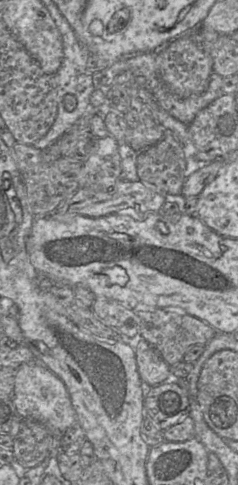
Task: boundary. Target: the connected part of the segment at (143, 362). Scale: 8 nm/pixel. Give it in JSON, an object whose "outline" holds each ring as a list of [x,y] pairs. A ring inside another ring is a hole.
{"outline":[[[144,339],[128,341],[135,349],[139,375],[145,387],[153,387],[171,380],[171,366]]]}

